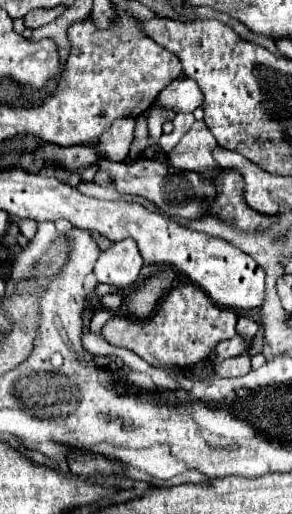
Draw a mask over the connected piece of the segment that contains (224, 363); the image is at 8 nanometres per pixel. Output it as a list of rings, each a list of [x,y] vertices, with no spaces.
[[[245,352],[237,358],[221,360],[213,368],[221,378],[237,378],[237,376],[245,376],[245,374],[251,372],[251,360],[249,360],[249,354]]]

